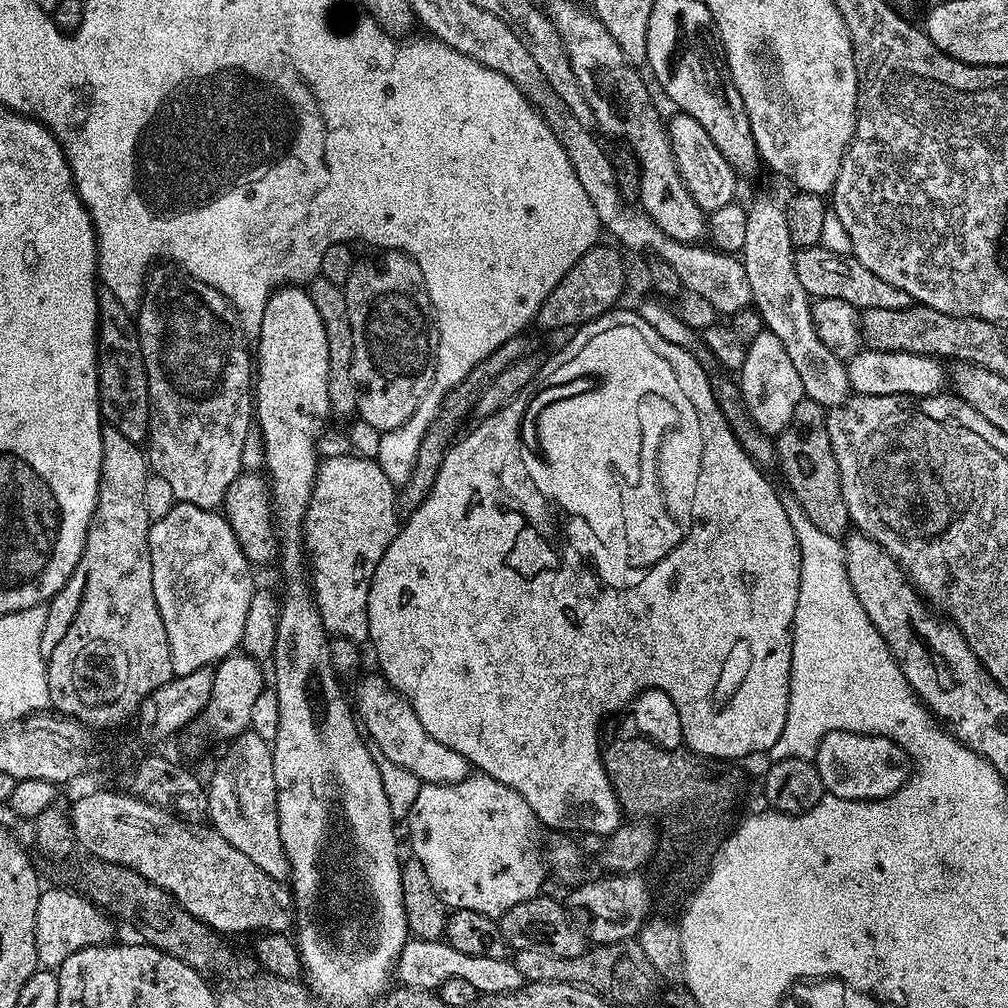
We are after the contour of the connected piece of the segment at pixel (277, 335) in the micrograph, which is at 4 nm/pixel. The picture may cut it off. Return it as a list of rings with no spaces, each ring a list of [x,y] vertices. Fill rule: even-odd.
[[[280,286],[273,291],[262,314],[258,339],[260,341],[254,344],[254,424],[258,432],[260,428],[260,440],[264,443],[270,505],[279,527],[281,524],[284,528],[299,529],[316,481],[316,435],[323,430],[332,412],[328,393],[326,330],[322,326],[322,318],[318,318],[318,310],[314,310],[314,302],[310,302],[303,287]]]

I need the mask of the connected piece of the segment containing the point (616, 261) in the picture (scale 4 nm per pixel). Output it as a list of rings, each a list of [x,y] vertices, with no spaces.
[[[600,242],[596,247],[587,249],[564,275],[562,282],[552,288],[546,302],[542,302],[540,307],[538,324],[541,329],[572,330],[605,316],[619,305],[616,303],[624,292],[624,260],[620,257],[621,249],[608,244]]]

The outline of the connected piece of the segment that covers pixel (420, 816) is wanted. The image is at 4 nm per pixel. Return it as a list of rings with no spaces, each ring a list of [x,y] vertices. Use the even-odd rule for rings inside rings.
[[[469,774],[465,780],[457,784],[421,783],[418,798],[414,798],[414,806],[406,821],[408,840],[412,843],[411,855],[420,863],[422,870],[426,870],[426,878],[430,880],[430,886],[434,886],[434,894],[438,894],[438,898],[442,898],[444,907],[449,910],[457,908],[474,910],[493,918],[506,914],[506,910],[510,910],[510,906],[518,906],[518,902],[526,902],[530,898],[541,895],[540,864],[532,857],[532,824],[534,825],[534,817],[530,806],[522,798],[522,794],[518,794],[510,786],[483,774]]]

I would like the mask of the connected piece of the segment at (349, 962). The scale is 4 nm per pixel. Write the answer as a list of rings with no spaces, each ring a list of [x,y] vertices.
[[[288,540],[279,545],[278,556],[280,560],[280,568],[284,571],[284,596],[283,594],[279,597],[279,607],[280,613],[277,616],[277,644],[274,646],[273,654],[270,659],[270,666],[273,670],[276,671],[276,681],[274,681],[274,687],[276,693],[278,694],[278,734],[276,739],[272,744],[272,761],[274,762],[274,782],[276,783],[276,805],[278,806],[278,822],[280,823],[280,837],[284,843],[284,849],[288,855],[288,861],[292,867],[290,873],[290,887],[292,889],[292,899],[296,901],[296,912],[298,915],[298,929],[300,928],[300,940],[298,936],[298,947],[300,950],[300,962],[303,968],[303,971],[306,973],[306,980],[308,976],[307,983],[310,985],[311,991],[315,993],[317,997],[325,998],[324,996],[333,996],[340,1004],[356,1004],[359,1000],[364,1000],[367,996],[375,997],[377,993],[381,991],[380,987],[388,980],[388,972],[390,976],[390,971],[393,969],[395,960],[400,955],[401,949],[404,948],[404,943],[410,939],[410,933],[408,931],[408,923],[406,922],[406,916],[404,914],[404,907],[402,906],[402,882],[400,881],[400,869],[402,867],[401,861],[398,859],[396,861],[396,832],[392,827],[394,827],[394,821],[392,815],[390,814],[390,806],[386,802],[385,791],[382,790],[382,780],[378,774],[378,768],[374,766],[374,758],[370,754],[368,749],[368,744],[366,743],[365,737],[362,735],[361,729],[358,727],[357,721],[354,719],[353,709],[350,707],[349,701],[348,704],[344,701],[344,692],[340,689],[341,681],[338,679],[336,672],[331,668],[330,664],[330,634],[324,629],[324,623],[320,617],[320,611],[316,605],[316,597],[310,587],[309,581],[306,579],[306,552],[302,547],[301,541]]]

